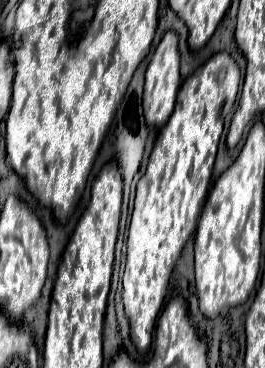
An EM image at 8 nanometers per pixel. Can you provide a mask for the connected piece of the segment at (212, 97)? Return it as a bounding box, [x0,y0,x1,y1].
[123,52,241,352]

